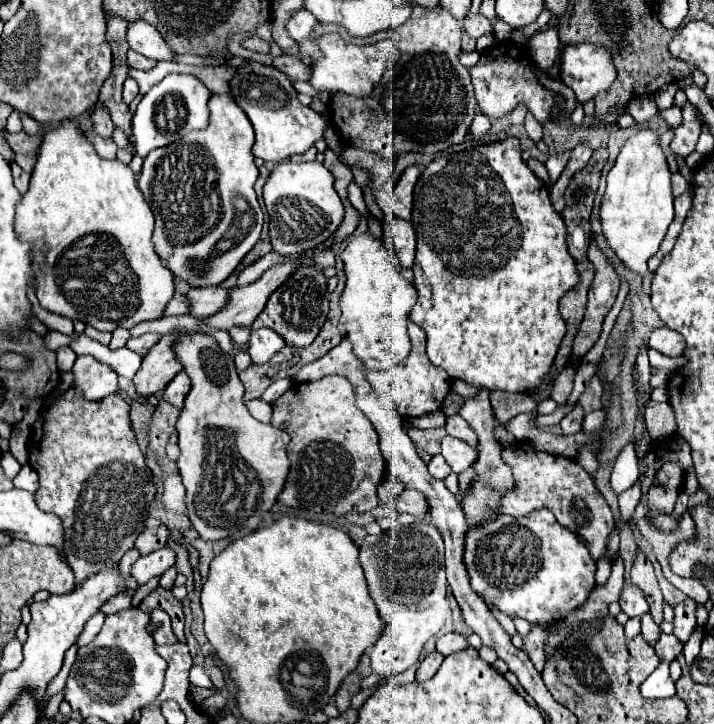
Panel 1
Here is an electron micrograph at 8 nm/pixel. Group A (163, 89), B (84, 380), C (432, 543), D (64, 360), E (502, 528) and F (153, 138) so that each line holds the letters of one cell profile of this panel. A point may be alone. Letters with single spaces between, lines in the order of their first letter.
A F
B
C
D
E

